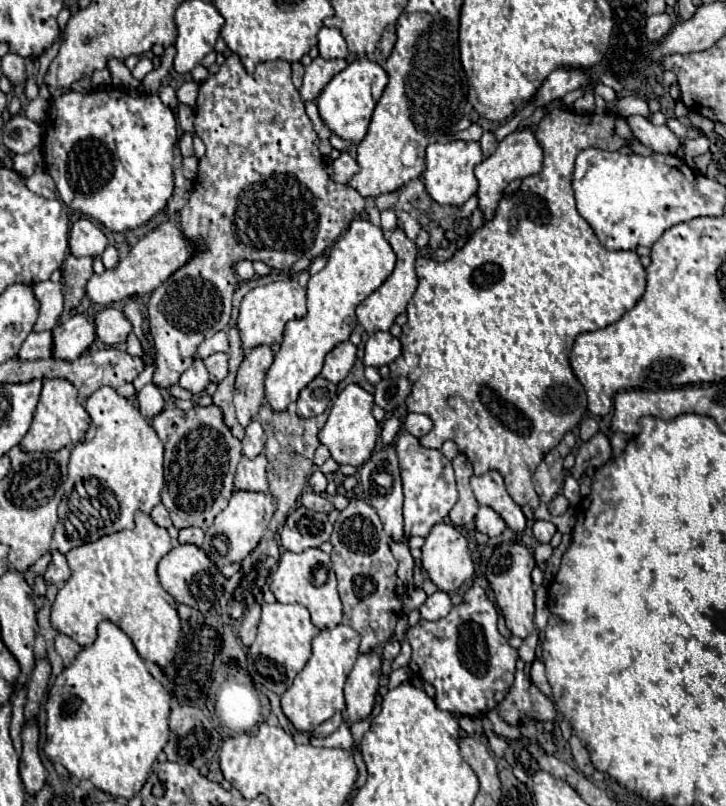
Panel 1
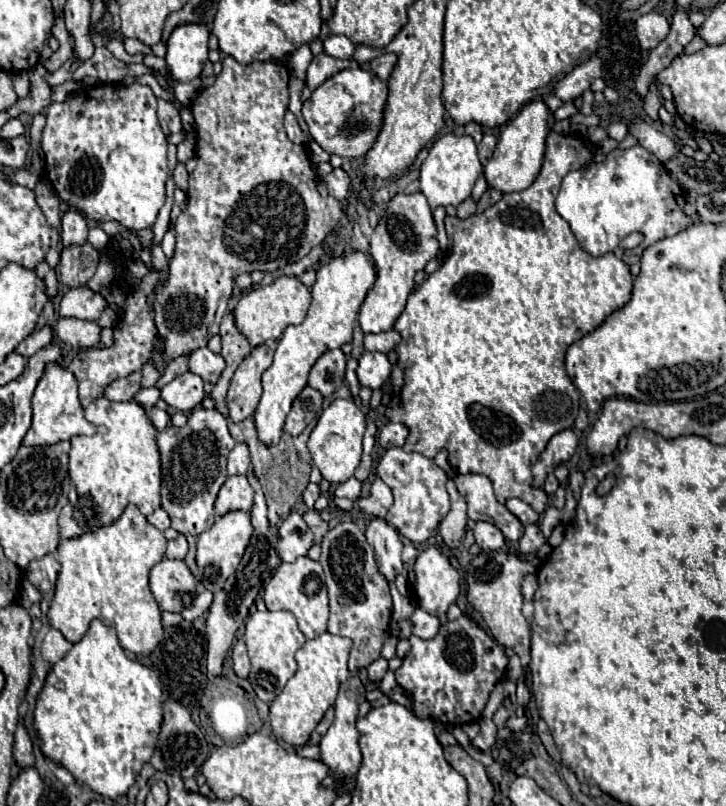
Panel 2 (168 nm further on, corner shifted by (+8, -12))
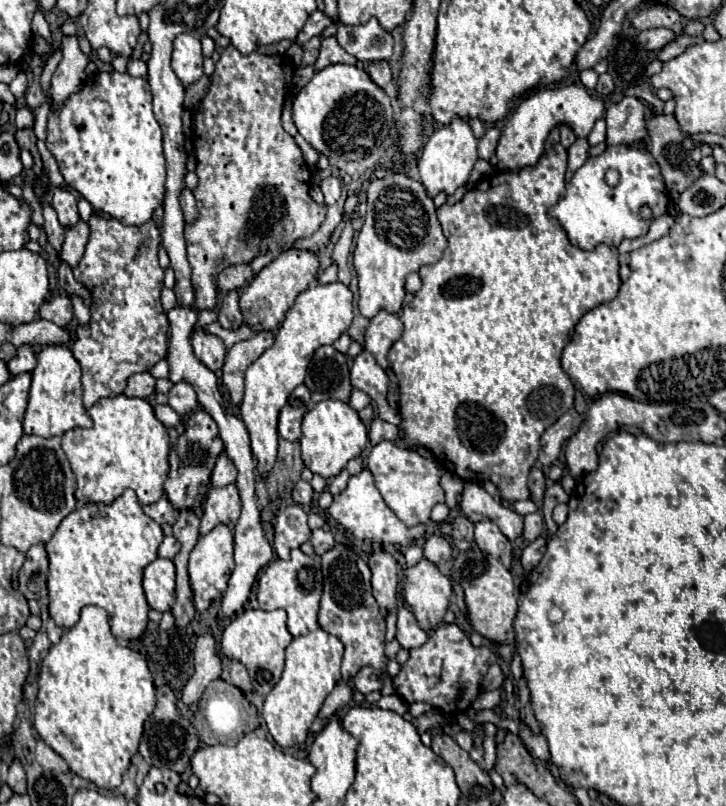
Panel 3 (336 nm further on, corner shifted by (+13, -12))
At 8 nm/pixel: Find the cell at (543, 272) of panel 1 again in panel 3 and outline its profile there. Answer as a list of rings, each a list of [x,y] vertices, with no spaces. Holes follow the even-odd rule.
[[[554,144],[540,158],[540,162],[536,166],[524,168],[518,174],[496,172],[496,174],[488,176],[486,180],[478,182],[476,188],[466,192],[458,204],[454,204],[454,206],[444,204],[442,208],[438,208],[438,220],[442,222],[442,230],[444,230],[444,236],[448,238],[448,246],[444,250],[444,256],[436,264],[420,268],[422,288],[416,292],[412,304],[402,308],[400,320],[404,320],[404,334],[400,336],[400,340],[396,340],[392,344],[392,348],[388,352],[390,366],[400,382],[398,412],[402,418],[402,422],[400,422],[402,436],[396,440],[396,446],[400,446],[404,450],[420,448],[420,446],[428,448],[438,460],[444,462],[444,466],[448,466],[450,472],[454,472],[462,480],[466,480],[466,482],[490,480],[500,490],[502,500],[530,500],[532,498],[530,490],[528,490],[528,474],[530,474],[530,468],[534,466],[538,450],[540,450],[540,436],[564,412],[568,412],[574,402],[574,384],[566,376],[566,372],[560,368],[562,348],[568,344],[578,320],[592,308],[614,300],[620,290],[618,253],[608,248],[606,244],[596,246],[592,252],[586,252],[580,248],[574,250],[568,242],[566,232],[554,220],[550,220],[546,214],[548,208],[552,204],[556,204],[556,200],[560,200],[560,196],[564,194],[566,170],[568,170],[568,152],[562,144]]]

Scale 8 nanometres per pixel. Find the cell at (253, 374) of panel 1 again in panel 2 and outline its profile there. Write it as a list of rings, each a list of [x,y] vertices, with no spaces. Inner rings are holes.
[[[267,344],[255,346],[239,364],[227,392],[227,408],[233,422],[249,418],[261,398],[261,374],[273,362],[273,350]]]

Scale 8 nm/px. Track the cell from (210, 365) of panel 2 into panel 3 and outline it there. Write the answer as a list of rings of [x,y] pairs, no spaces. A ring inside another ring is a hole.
[[[198,330],[192,338],[192,348],[194,348],[194,356],[212,372],[220,370],[224,366],[224,358],[226,358],[226,348],[222,344],[220,338],[206,334],[202,330]]]

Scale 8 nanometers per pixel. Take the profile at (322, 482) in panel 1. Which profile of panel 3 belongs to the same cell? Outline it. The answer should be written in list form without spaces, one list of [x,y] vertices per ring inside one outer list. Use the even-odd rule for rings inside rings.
[[[298,480],[296,486],[294,486],[294,492],[292,492],[292,498],[296,504],[302,504],[302,506],[308,506],[312,502],[312,486],[310,482],[304,482],[304,480]]]

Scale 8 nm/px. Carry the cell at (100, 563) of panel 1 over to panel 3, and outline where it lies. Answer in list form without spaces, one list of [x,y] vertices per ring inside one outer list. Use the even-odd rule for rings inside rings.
[[[132,490],[112,504],[84,504],[70,512],[46,544],[50,572],[48,598],[52,620],[70,630],[80,620],[84,606],[98,606],[110,618],[112,634],[120,640],[138,640],[148,628],[148,602],[142,590],[144,568],[158,558],[162,528],[148,518]]]

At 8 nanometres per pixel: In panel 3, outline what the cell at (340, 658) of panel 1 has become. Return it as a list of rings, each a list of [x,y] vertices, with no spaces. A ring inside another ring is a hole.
[[[322,628],[298,636],[290,642],[286,648],[286,666],[282,672],[280,682],[274,686],[274,690],[266,696],[262,716],[266,720],[266,726],[274,738],[274,742],[282,748],[302,744],[308,736],[308,730],[322,708],[326,696],[332,692],[332,688],[340,682],[340,662],[342,662],[344,646],[342,642],[324,632]]]

